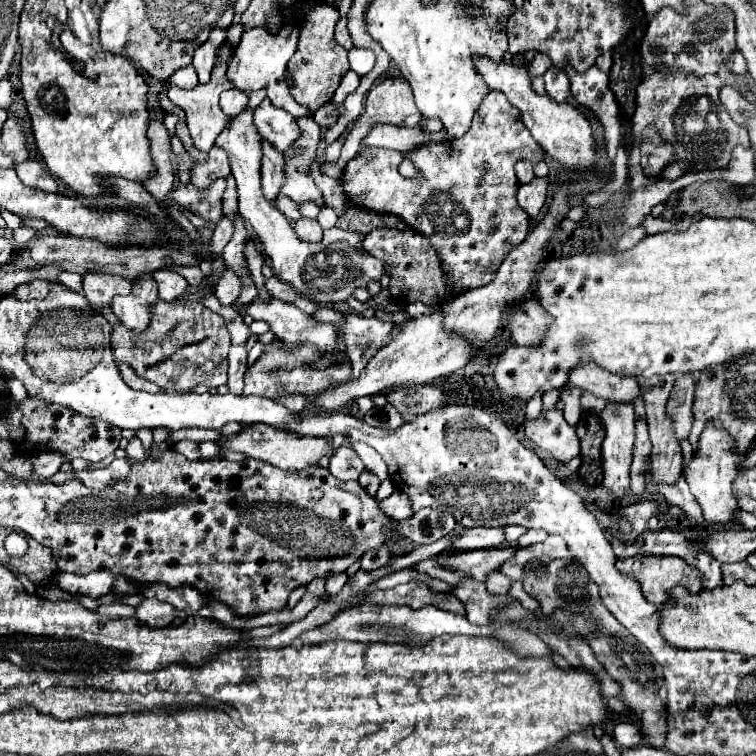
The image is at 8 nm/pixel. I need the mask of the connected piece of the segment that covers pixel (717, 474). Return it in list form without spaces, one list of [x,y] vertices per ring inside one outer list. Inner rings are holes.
[[[710,423],[706,431],[700,435],[700,451],[692,457],[692,461],[682,473],[690,485],[692,495],[702,507],[704,519],[712,525],[724,525],[724,523],[736,521],[738,501],[732,493],[732,481],[736,477],[736,465],[744,459],[744,455],[732,453],[730,447],[732,447],[732,439],[728,439],[728,433],[724,429],[716,429]]]

